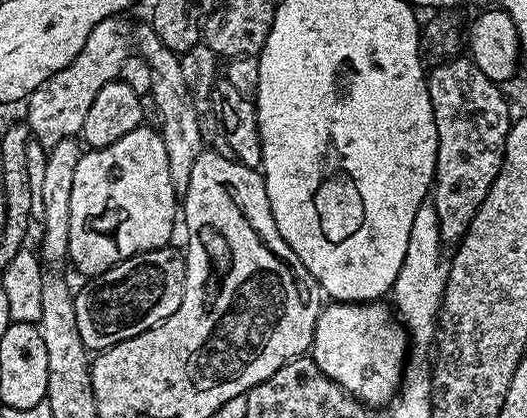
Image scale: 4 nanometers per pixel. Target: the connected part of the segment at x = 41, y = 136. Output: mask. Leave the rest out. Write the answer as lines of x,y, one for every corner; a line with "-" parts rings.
111,18
97,24
92,30
92,34
88,34
88,42
84,42
84,50
80,50
80,54
76,54
76,58
72,58
72,62
68,62
68,66
64,66
64,70
52,74
52,78
48,78
35,92
31,92
25,101
26,116
24,116
24,120
30,126
30,135
33,139
40,141
48,150
56,146
62,139
77,137
81,133
84,118
88,118
88,109
92,107
96,94
100,94
100,90
102,87
108,86
108,82
118,79
120,66
124,66
126,57
132,52
132,40
128,35
128,28
126,32
125,26
120,21
121,19

